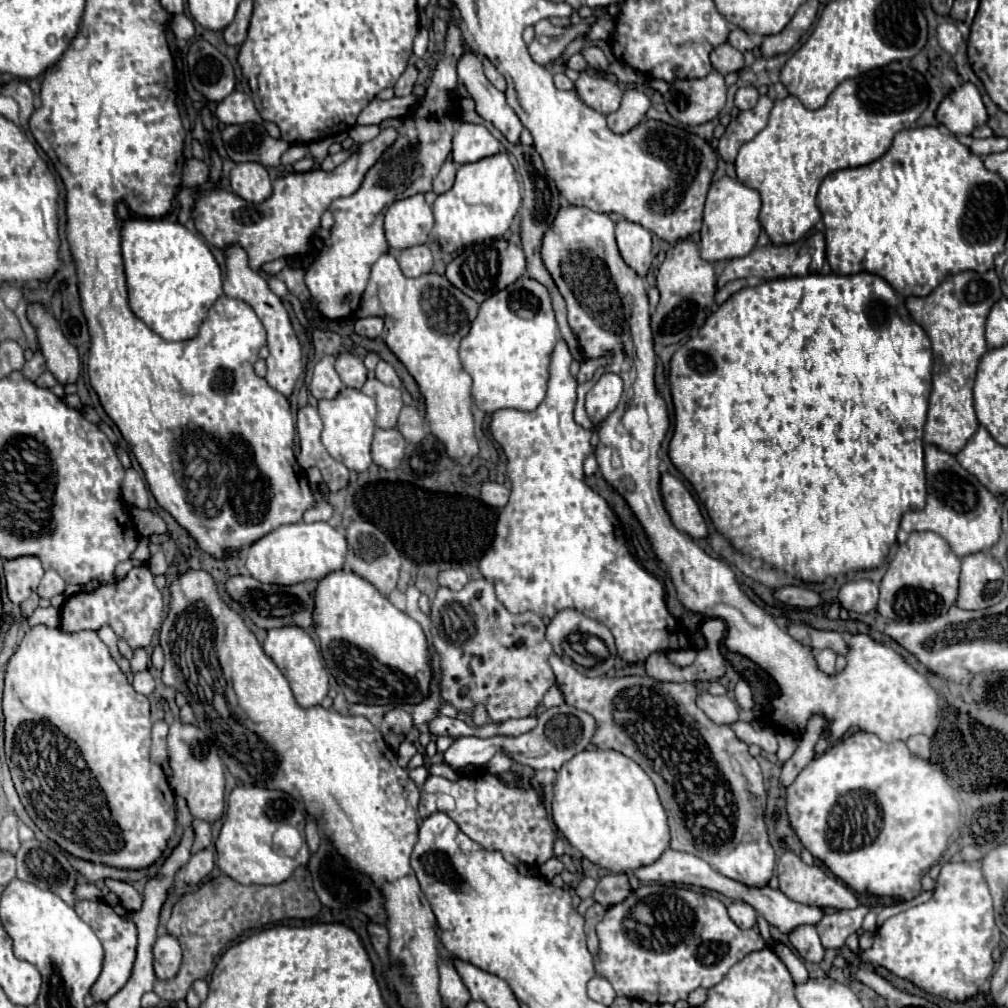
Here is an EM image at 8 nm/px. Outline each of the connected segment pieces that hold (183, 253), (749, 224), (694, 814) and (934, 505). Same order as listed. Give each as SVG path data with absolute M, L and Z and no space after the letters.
M135 217L123 221L121 251L135 317L167 341L195 337L205 313L223 295L221 269L205 241L181 223Z
M721 177L719 181L715 181L707 193L703 227L699 231L701 257L709 263L745 257L755 247L757 237L761 233L759 209L761 209L761 197L755 189L751 189L739 181L733 181L729 177Z
M555 653L549 657L549 663L557 677L557 685L565 697L565 703L575 709L583 709L595 717L597 729L595 729L591 743L599 749L615 749L615 751L631 757L653 779L660 800L665 805L665 811L675 821L677 837L681 837L681 841L683 841L681 843L673 835L671 847L677 851L687 851L687 853L695 853L697 849L703 849L703 853L709 853L709 857L705 857L705 861L717 873L721 871L725 877L735 879L747 887L765 887L773 875L775 853L771 849L763 811L761 811L761 807L765 807L765 789L763 789L763 777L761 777L759 763L751 755L747 755L749 753L747 745L737 739L737 735L731 731L731 727L713 723L695 705L697 685L695 683L661 683L661 681L653 681L651 677L637 677L637 675L621 677L621 679L615 679L615 677L589 679L589 677L577 673L571 665L565 665L561 661L561 657L557 657Z
M925 445L925 473L927 473L927 505L921 511L909 511L901 517L901 529L933 531L941 535L957 557L987 551L1001 535L1001 503L969 473L957 459L935 445Z

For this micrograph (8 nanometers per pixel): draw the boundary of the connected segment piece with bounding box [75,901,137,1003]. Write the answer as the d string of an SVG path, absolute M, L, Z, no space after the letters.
M77 901L75 911L93 929L93 933L99 937L99 941L103 943L103 949L105 949L101 975L91 987L91 997L95 999L95 1003L105 1003L119 989L123 989L131 977L133 961L135 961L135 949L137 949L137 927L135 927L135 923L119 917L105 901Z

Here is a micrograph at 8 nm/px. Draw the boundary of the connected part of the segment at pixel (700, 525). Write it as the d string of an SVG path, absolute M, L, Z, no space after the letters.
M663 473L659 489L673 525L695 539L707 537L707 525L687 487L677 477Z

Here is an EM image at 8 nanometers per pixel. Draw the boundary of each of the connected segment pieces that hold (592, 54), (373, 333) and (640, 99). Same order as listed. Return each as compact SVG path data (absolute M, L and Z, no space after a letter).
M591 45L591 47L581 49L581 55L587 59L587 63L589 63L591 67L595 67L595 69L607 73L607 65L609 65L609 63L607 63L603 51L601 51L597 45Z
M367 317L367 319L357 319L355 321L355 333L361 337L375 339L383 333L383 321L381 317Z
M635 87L625 89L621 107L607 115L609 129L613 129L615 133L627 133L629 129L633 129L633 125L645 119L645 113L649 107L651 107L649 97L641 89L635 89Z

